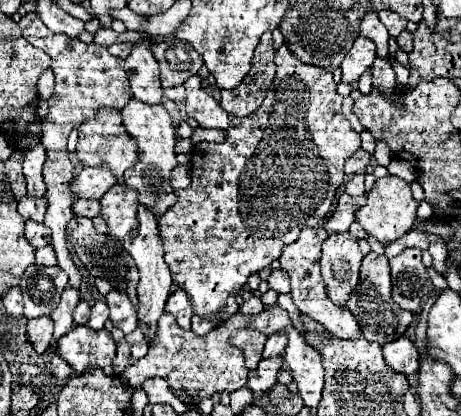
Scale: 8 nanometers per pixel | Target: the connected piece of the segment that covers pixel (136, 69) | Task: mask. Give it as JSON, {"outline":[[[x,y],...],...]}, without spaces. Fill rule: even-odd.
{"outline":[[[142,33],[142,39],[132,45],[130,55],[124,59],[124,69],[136,99],[144,103],[160,103],[160,67],[152,55],[152,37]]]}

